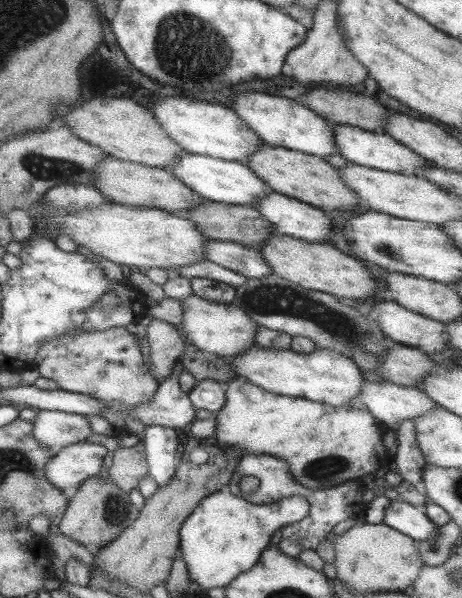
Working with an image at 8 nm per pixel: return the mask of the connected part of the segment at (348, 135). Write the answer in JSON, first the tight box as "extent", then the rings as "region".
{"extent":[332,124,427,175],"region":[[[332,124],[334,143],[338,147],[338,154],[348,159],[352,164],[358,164],[385,172],[401,173],[402,175],[420,175],[427,161],[418,153],[414,153],[407,145],[402,145],[394,137],[386,133],[371,132],[353,127],[352,125]]]}

